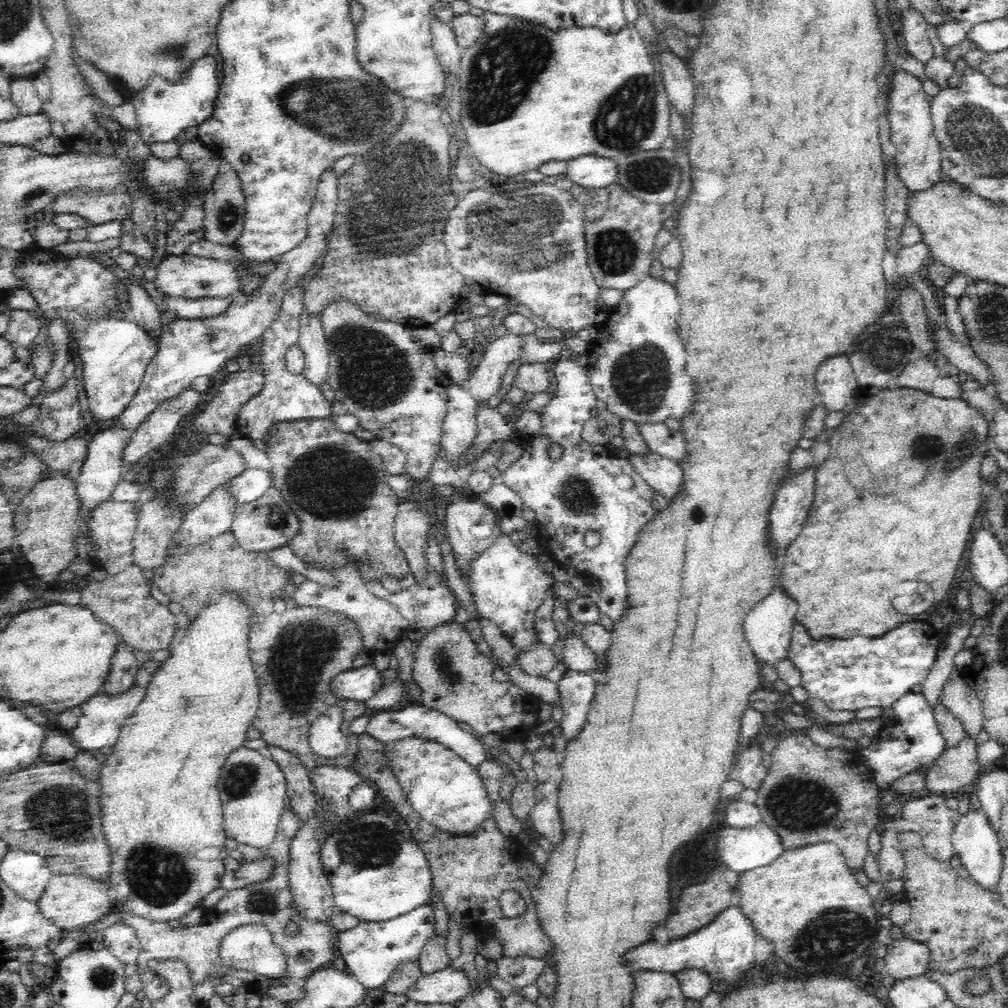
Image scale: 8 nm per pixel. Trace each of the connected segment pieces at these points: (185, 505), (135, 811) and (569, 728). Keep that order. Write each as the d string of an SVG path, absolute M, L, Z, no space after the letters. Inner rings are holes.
M206 441L198 450L198 454L184 458L178 472L176 472L176 480L172 484L172 496L168 496L168 498L156 496L153 499L147 497L137 507L139 515L132 539L133 566L136 566L140 571L154 571L164 565L168 547L171 545L169 540L186 512L205 499L217 486L222 485L230 477L246 472L249 467L242 451L236 450L230 442L229 444L212 444Z
M226 596L218 603L210 604L209 608L202 610L201 616L196 623L190 624L188 632L184 638L172 648L170 658L166 658L160 666L160 670L152 676L148 686L148 694L144 696L142 704L136 708L126 719L126 724L120 729L117 743L113 746L113 752L103 762L101 775L97 780L100 785L100 810L101 810L101 828L106 842L108 842L109 854L111 854L111 866L109 872L109 885L117 894L117 907L124 908L149 920L150 922L172 922L172 920L182 920L184 914L193 908L201 908L202 900L206 894L220 887L222 878L227 871L224 867L226 856L230 856L230 850L224 848L226 844L227 833L224 827L224 809L222 799L220 799L219 790L216 788L219 781L224 763L228 756L240 747L244 747L246 742L246 732L252 719L256 716L258 705L258 684L256 676L252 672L252 662L250 662L248 650L248 630L250 630L250 613L245 604L238 601L238 597ZM202 848L221 848L221 853L216 854L214 858L202 858L198 852Z
M566 669L557 682L558 695L563 710L560 726L565 740L573 737L583 725L592 703L596 682L590 673Z

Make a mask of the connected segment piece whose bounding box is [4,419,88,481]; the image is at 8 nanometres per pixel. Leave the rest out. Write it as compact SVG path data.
M10 419L4 421L4 430L7 436L18 433L17 441L24 441L26 445L36 451L38 457L49 466L49 470L55 470L63 474L68 480L78 480L82 466L88 456L88 440L82 438L68 438L62 442L50 442L45 438L28 436L23 432L23 425L14 423Z

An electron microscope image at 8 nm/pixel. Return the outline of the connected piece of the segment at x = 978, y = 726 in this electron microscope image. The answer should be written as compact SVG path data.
M954 666L949 674L940 700L950 708L950 711L962 721L965 733L970 733L975 738L975 734L983 729L982 704L976 697L976 692L966 683L966 679L961 675L962 668Z

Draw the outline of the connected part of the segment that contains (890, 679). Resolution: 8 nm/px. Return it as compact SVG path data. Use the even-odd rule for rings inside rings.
M911 621L905 624L900 625L898 628L890 630L878 637L862 637L859 635L848 637L846 640L812 640L812 637L808 635L808 631L804 627L800 627L798 623L795 624L793 629L790 650L788 652L788 659L790 659L795 668L801 672L801 684L802 688L807 691L807 695L815 699L822 700L826 708L832 710L853 710L858 711L862 708L874 708L874 707L885 707L891 708L892 704L896 703L896 700L900 700L906 692L912 691L912 688L917 684L920 685L921 682L927 677L927 674L930 672L932 665L937 657L937 650L939 642L941 641L940 633L930 624L930 622L925 621Z

